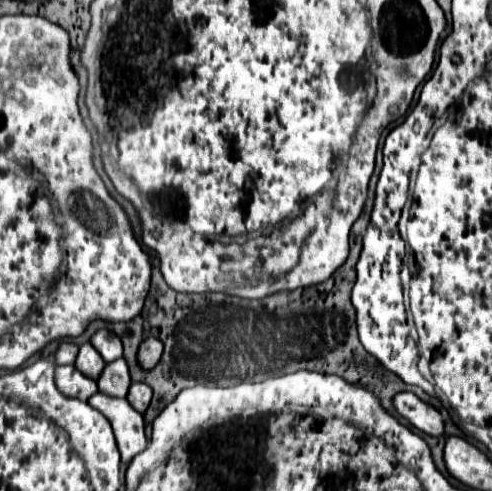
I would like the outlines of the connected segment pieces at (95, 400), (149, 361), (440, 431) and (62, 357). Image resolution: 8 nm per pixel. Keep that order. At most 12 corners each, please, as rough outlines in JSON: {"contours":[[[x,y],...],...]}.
{"contours":[[[126,399],[88,403],[110,421],[122,463],[146,449],[144,419]],[[156,337],[142,341],[138,363],[146,371],[154,369],[164,345]],[[414,393],[394,397],[398,413],[416,429],[440,437],[442,415]],[[62,343],[56,353],[56,365],[74,365],[78,347]]]}

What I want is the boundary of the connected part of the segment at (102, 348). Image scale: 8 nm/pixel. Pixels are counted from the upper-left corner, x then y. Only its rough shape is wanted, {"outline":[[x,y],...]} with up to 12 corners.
{"outline":[[108,329],[96,331],[90,343],[106,363],[122,357],[120,339]]}

